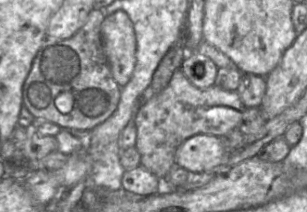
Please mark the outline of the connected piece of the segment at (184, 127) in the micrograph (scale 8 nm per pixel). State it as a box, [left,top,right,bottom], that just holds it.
[134,68,246,180]

